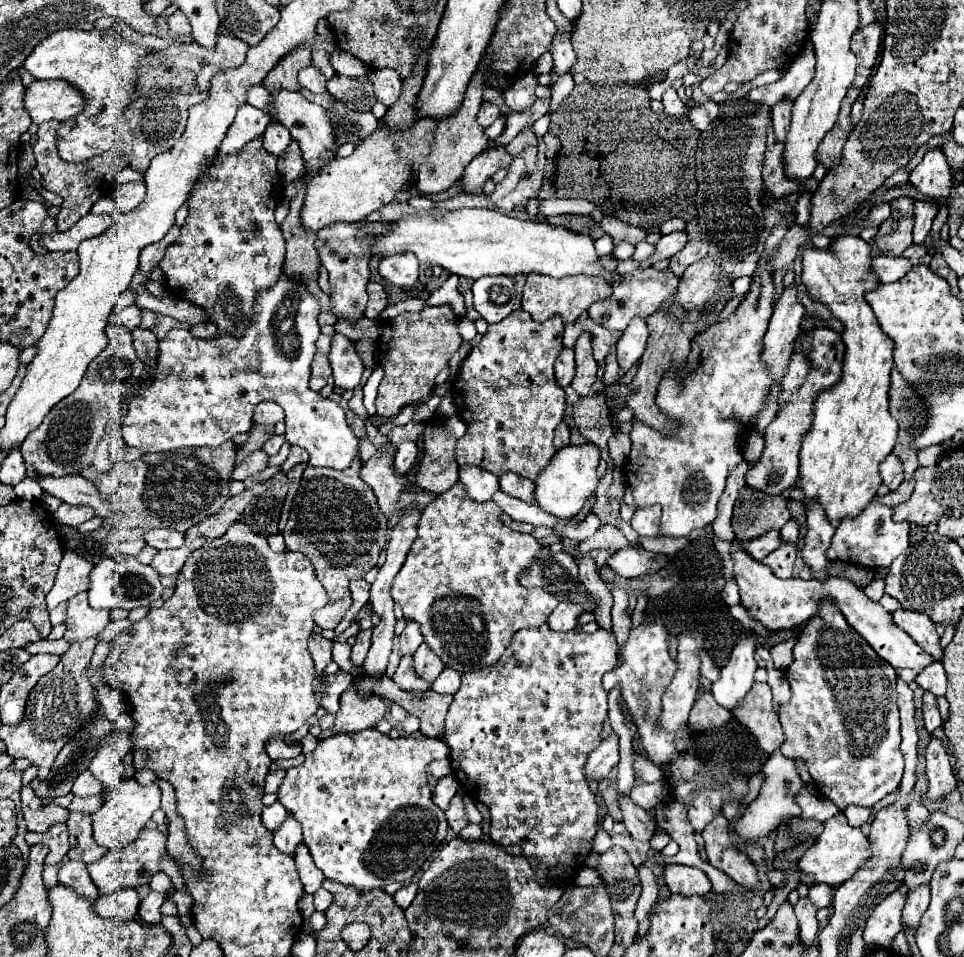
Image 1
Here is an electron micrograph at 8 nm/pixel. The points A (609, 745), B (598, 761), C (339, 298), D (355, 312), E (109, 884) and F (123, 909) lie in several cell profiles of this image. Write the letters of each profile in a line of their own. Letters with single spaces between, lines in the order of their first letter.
A B
C D
E
F

